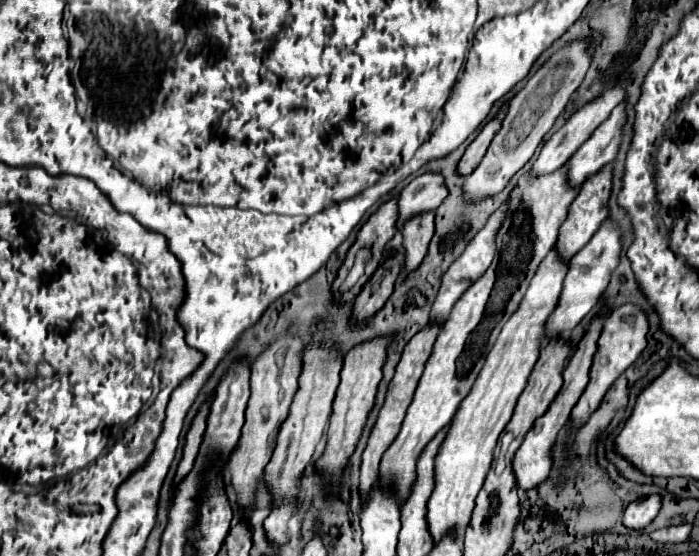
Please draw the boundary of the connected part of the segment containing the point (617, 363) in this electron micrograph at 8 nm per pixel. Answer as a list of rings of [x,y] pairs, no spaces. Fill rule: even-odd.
[[[621,305],[617,307],[603,323],[603,331],[601,337],[597,341],[597,355],[593,357],[593,367],[591,367],[591,375],[589,375],[589,383],[581,395],[581,399],[577,401],[577,405],[573,407],[573,421],[575,425],[581,425],[587,421],[587,417],[599,407],[605,391],[609,389],[609,385],[639,357],[639,353],[645,349],[649,323],[647,323],[647,315],[641,311],[641,307],[637,305]]]

